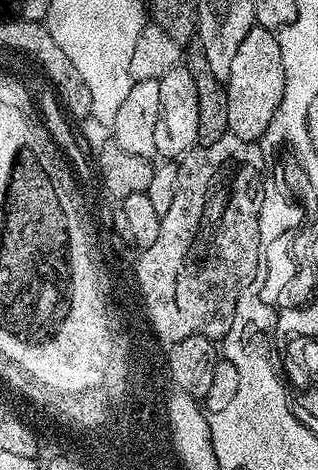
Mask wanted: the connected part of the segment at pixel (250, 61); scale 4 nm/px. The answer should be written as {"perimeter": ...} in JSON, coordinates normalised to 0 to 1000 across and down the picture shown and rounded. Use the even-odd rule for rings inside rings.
{"perimeter":[[[799,55],[777,81],[752,89],[752,106],[726,132],[726,157],[708,179],[714,260],[730,287],[767,298],[818,300],[840,268],[852,268],[865,243],[884,236],[893,164],[871,77],[849,62]]]}

